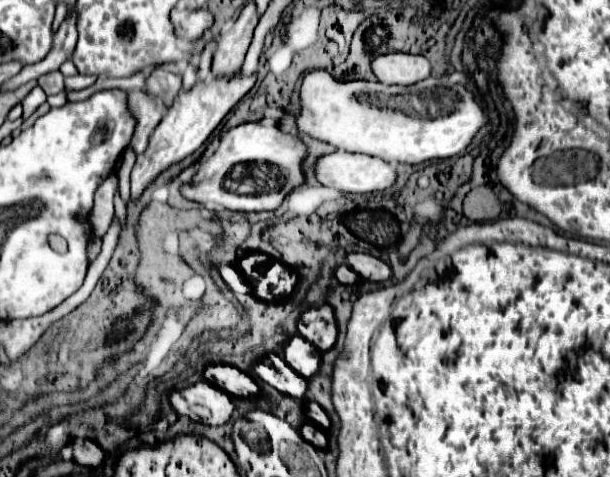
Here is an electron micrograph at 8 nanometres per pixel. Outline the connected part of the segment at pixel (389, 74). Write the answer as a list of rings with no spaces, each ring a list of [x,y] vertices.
[[[395,52],[377,56],[373,60],[373,72],[379,78],[379,82],[411,86],[431,76],[431,64],[425,56]]]

